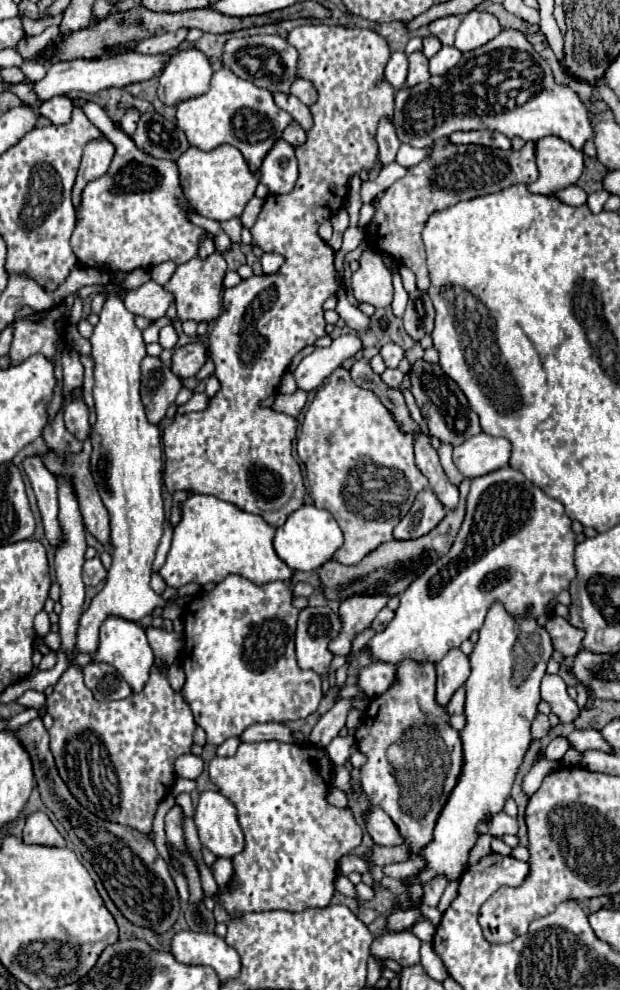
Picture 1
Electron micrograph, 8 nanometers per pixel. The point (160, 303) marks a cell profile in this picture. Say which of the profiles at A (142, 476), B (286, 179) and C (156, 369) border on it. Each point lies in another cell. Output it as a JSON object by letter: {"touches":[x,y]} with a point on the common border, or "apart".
{"A":{"touches":[127,308]},"B":"apart","C":"apart"}

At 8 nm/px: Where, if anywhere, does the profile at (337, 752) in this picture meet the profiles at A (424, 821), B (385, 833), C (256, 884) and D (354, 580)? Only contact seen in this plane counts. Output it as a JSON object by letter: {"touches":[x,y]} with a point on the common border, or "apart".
{"A":{"touches":[355,742]},"B":"apart","C":{"touches":[328,757]},"D":"apart"}

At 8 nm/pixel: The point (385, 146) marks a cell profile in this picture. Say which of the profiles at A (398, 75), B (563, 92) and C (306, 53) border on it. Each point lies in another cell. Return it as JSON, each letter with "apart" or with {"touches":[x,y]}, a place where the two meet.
{"A":"apart","B":{"touches":[395,131]},"C":{"touches":[375,139]}}

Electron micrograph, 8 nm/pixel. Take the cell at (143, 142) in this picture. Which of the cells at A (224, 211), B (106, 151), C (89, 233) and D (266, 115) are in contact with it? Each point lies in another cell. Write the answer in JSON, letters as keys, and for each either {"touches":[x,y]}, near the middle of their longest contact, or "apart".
{"A":{"touches":[183,153]},"B":"apart","C":{"touches":[149,154]},"D":{"touches":[185,134]}}

